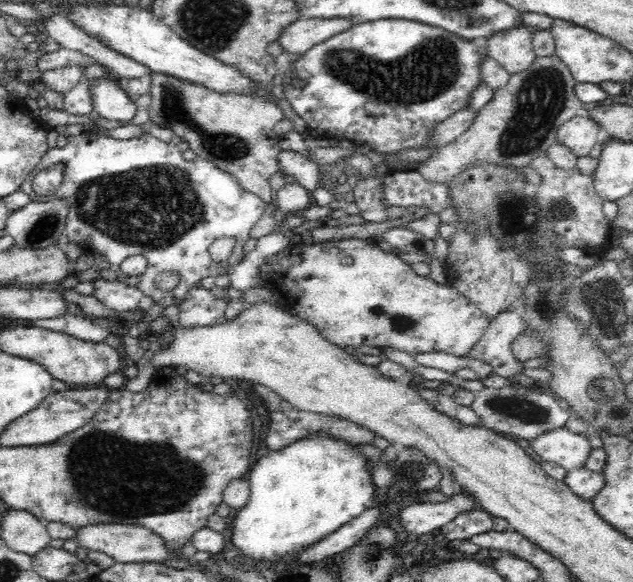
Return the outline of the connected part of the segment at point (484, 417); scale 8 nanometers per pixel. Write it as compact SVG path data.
M515 385L497 389L485 387L481 392L476 392L471 403L470 408L478 415L483 428L525 441L535 440L549 430L564 428L570 415L567 409L557 404L553 394L523 392Z

